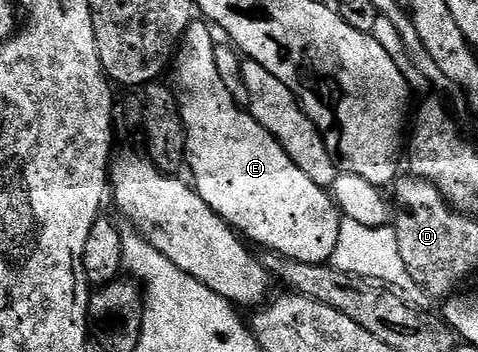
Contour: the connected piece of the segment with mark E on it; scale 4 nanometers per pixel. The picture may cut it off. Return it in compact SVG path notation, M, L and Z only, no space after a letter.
M195 18L188 26L183 35L182 40L179 41L177 51L173 57L173 70L175 68L175 80L173 79L173 87L175 89L175 98L179 102L179 112L183 115L183 125L187 127L187 159L186 163L191 164L191 176L193 187L198 192L199 197L205 201L211 209L218 214L221 219L227 224L230 224L236 232L242 234L248 241L257 240L264 244L267 250L280 256L287 256L291 260L300 260L301 262L309 262L310 264L325 264L330 261L333 250L337 246L337 238L339 237L339 222L341 213L332 197L329 195L328 189L318 188L311 179L309 179L304 172L289 158L289 154L282 146L276 142L274 136L270 136L267 131L256 122L255 117L251 115L246 107L239 108L236 93L229 91L225 82L222 81L221 74L217 70L217 61L214 58L214 50L217 45L216 38L211 37L213 28L206 19Z

